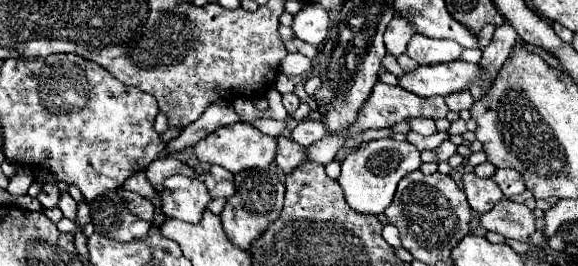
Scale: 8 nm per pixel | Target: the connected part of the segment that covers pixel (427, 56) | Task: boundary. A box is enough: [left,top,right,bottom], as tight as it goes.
[408,35,462,65]

